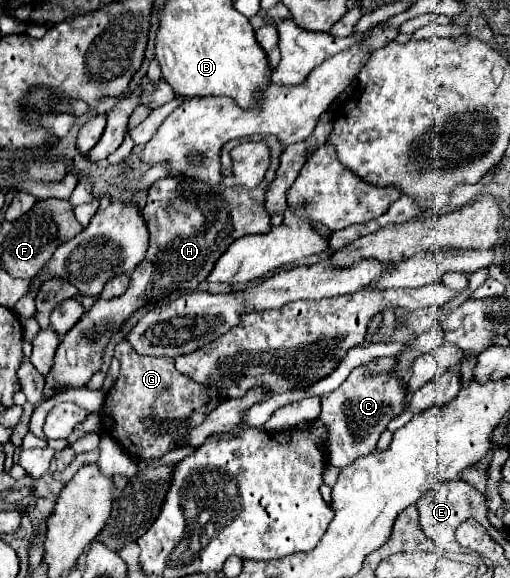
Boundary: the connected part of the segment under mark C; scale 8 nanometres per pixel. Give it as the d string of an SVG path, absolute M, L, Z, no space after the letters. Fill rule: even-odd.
M380 358L366 366L352 370L348 380L330 394L322 396L322 412L320 420L328 426L330 440L330 464L336 468L346 468L354 464L360 456L372 454L376 450L378 438L384 432L386 424L398 416L406 404L406 388L390 376L394 366L394 358ZM368 372L378 372L378 376L366 378Z

